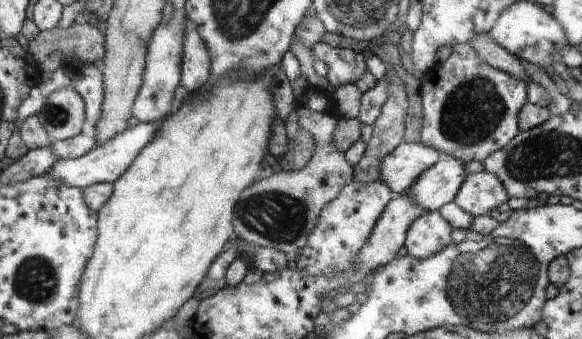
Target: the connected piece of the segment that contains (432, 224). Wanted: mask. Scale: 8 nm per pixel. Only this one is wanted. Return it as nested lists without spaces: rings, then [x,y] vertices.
[[[438,210],[424,213],[410,227],[406,251],[417,259],[432,258],[452,245],[452,229]]]

